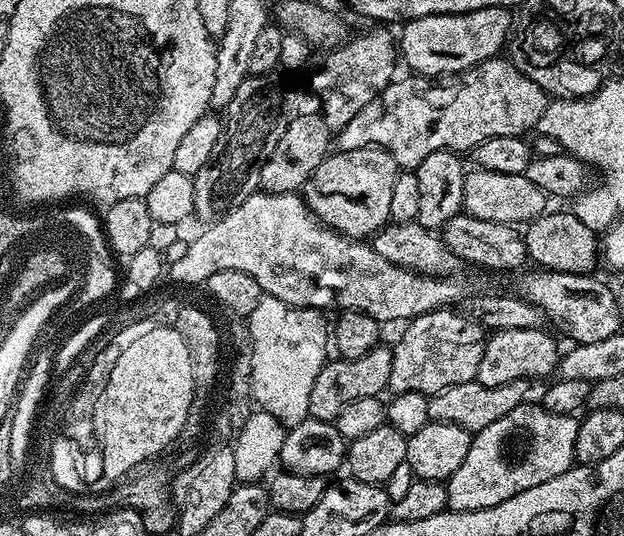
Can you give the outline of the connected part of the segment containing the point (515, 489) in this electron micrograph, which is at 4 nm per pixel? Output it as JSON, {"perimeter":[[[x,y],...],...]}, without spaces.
{"perimeter":[[[525,402],[519,404],[510,414],[498,418],[486,430],[475,433],[472,445],[463,460],[462,466],[454,470],[447,480],[448,508],[454,512],[473,512],[486,510],[506,502],[506,498],[514,498],[514,494],[522,494],[522,490],[530,490],[530,486],[542,486],[542,482],[550,482],[550,478],[558,478],[558,474],[566,474],[576,464],[574,442],[578,442],[580,420],[575,415],[563,416],[546,410],[539,403]]]}

